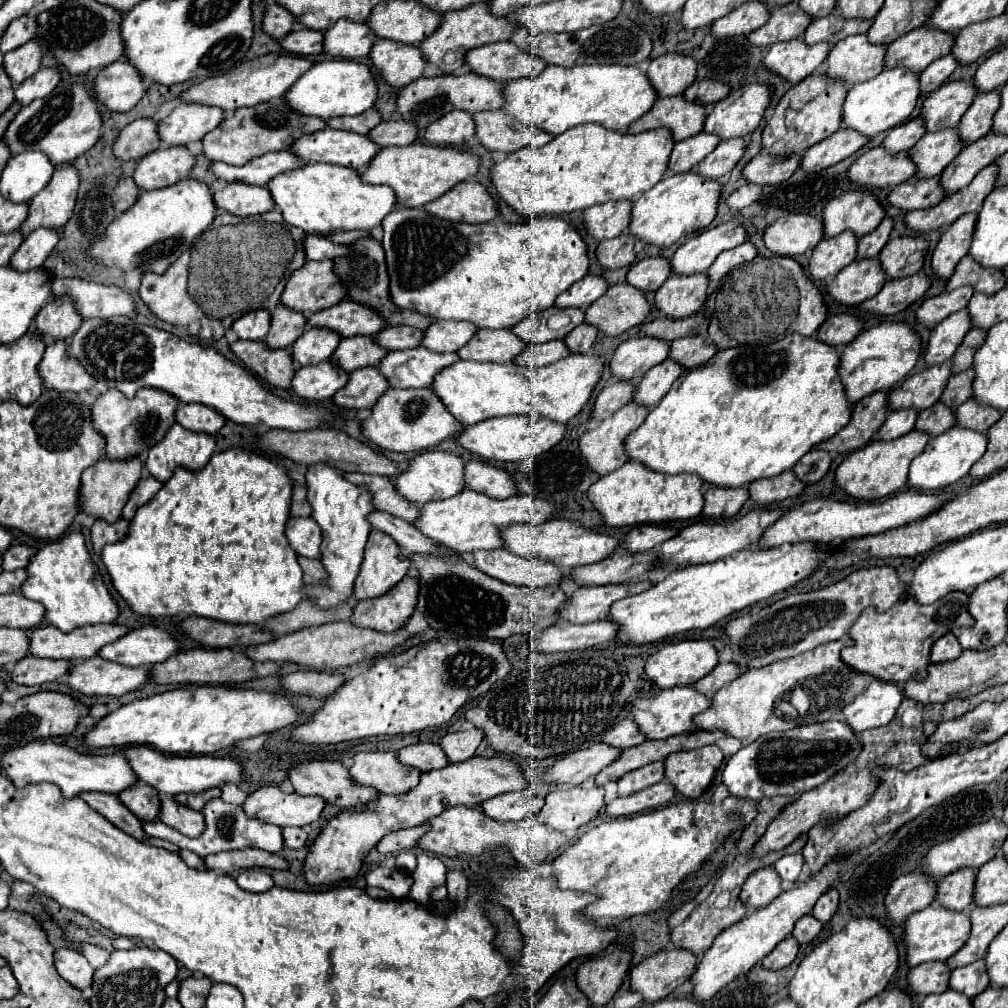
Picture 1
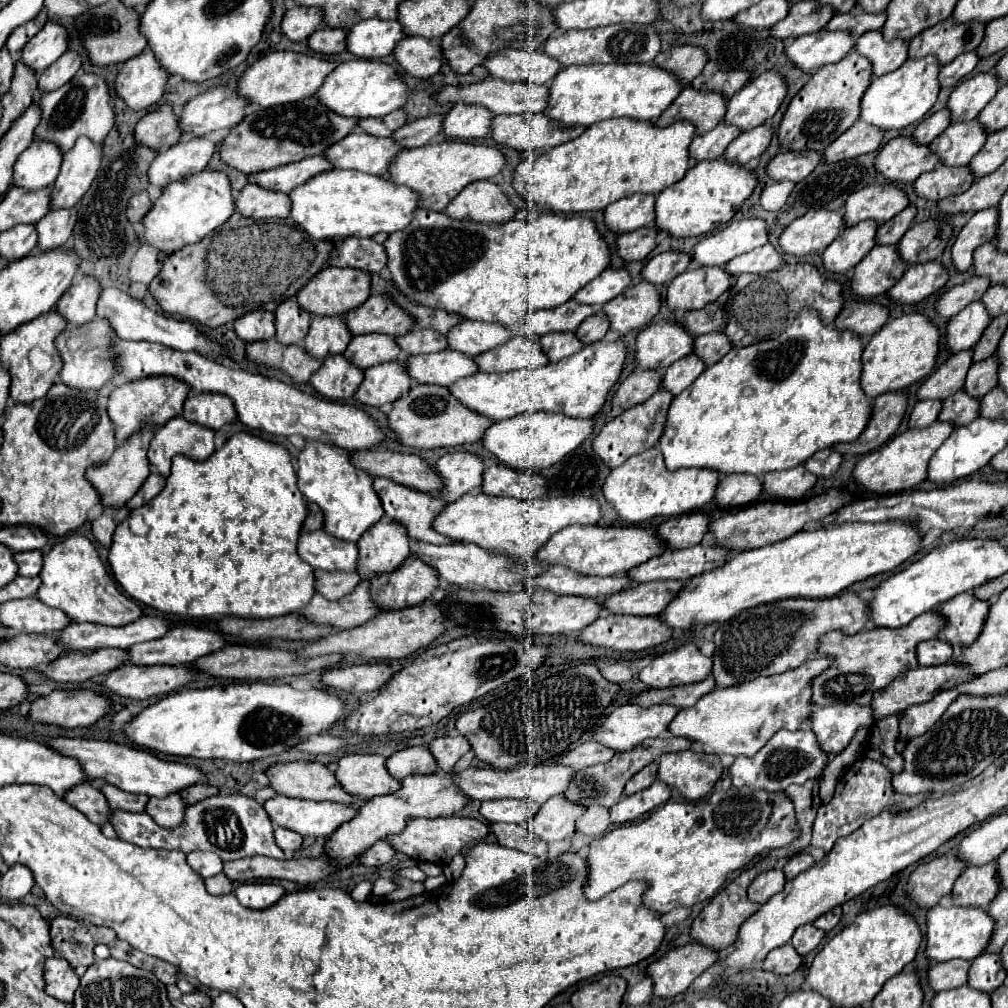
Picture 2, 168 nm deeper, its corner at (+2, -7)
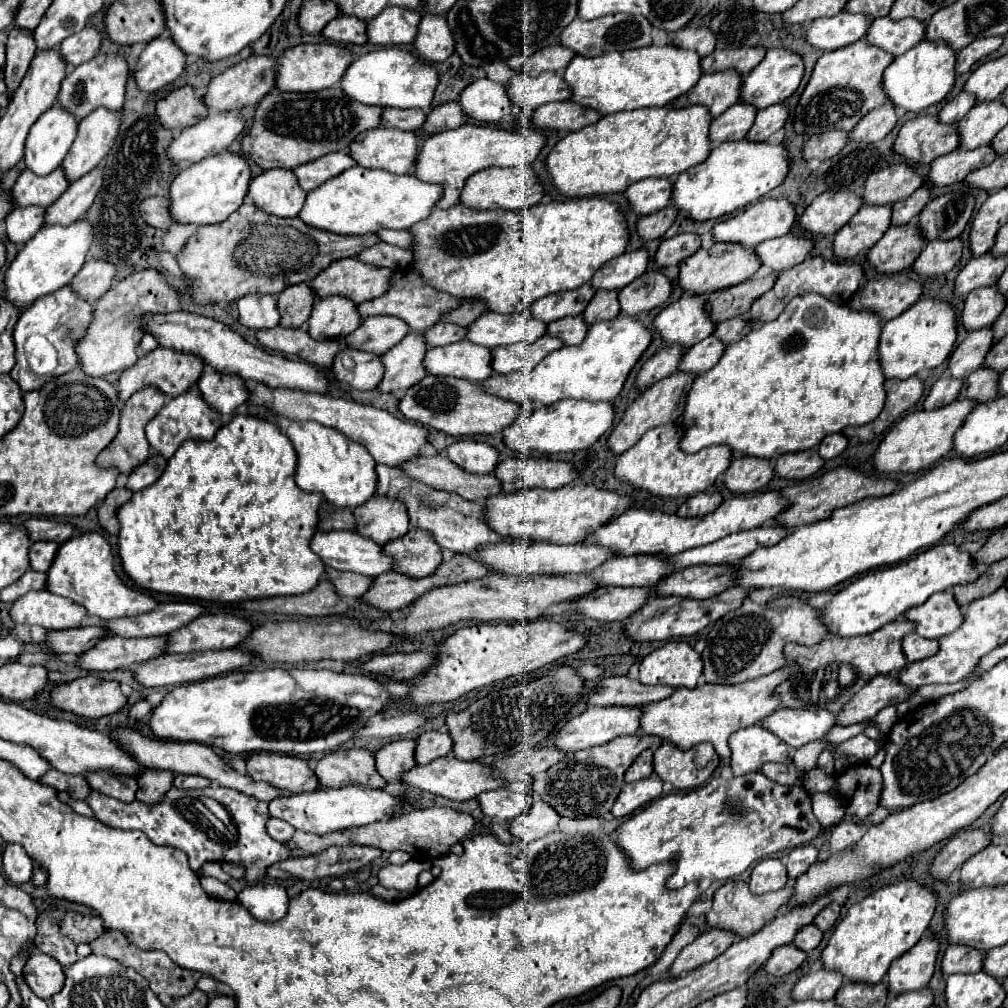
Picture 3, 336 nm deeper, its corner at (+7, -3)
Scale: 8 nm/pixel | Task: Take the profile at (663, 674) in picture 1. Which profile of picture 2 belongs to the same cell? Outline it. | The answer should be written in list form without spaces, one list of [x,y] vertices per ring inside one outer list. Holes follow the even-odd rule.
[[[685,643],[671,653],[655,657],[639,673],[639,679],[653,689],[689,685],[707,679],[711,675],[711,665],[711,659],[705,657],[693,643]]]

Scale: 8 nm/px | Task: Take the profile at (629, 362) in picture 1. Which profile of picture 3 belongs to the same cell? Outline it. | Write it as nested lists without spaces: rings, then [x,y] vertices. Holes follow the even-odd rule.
[[[682,295],[654,317],[652,327],[664,343],[688,349],[690,345],[712,335],[716,325],[708,319],[702,297]]]

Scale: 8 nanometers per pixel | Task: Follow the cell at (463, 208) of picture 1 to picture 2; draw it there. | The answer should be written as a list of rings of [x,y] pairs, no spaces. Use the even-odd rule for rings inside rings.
[[[489,179],[469,183],[445,209],[445,215],[453,219],[479,223],[509,221],[515,213],[517,209],[511,205],[499,183]]]

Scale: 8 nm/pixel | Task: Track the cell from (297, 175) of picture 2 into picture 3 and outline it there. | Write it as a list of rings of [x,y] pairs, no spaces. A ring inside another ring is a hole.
[[[336,151],[336,153],[330,153],[330,155],[322,155],[310,163],[304,163],[304,165],[298,165],[292,169],[298,185],[304,189],[304,191],[310,191],[314,187],[318,187],[320,183],[324,183],[326,179],[346,171],[348,167],[356,165],[354,159],[348,155],[348,153],[342,153],[342,151]]]

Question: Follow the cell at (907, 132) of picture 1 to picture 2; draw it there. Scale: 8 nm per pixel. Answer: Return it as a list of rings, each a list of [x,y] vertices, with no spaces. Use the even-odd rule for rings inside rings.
[[[941,109],[919,123],[919,127],[913,131],[915,141],[917,143],[931,143],[935,137],[939,137],[947,129],[947,125],[951,125],[951,111]]]

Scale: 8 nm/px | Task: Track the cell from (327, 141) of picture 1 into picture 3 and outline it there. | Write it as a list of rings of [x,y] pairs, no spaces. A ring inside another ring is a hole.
[[[376,127],[360,133],[350,143],[350,155],[360,167],[410,173],[418,151],[418,137],[410,131]]]

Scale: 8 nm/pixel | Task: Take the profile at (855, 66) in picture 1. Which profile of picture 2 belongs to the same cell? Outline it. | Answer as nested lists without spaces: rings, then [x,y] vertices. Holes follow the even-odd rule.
[[[877,29],[877,31],[867,31],[861,37],[857,37],[855,49],[857,53],[871,59],[873,73],[875,77],[879,77],[883,73],[895,71],[899,65],[907,61],[909,41],[903,41],[903,39],[885,41],[881,35],[881,29]]]

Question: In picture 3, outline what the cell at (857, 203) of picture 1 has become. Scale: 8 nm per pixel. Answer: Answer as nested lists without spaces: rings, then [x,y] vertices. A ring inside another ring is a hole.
[[[890,165],[872,173],[862,191],[864,205],[894,205],[910,197],[922,185],[922,177],[906,165]]]

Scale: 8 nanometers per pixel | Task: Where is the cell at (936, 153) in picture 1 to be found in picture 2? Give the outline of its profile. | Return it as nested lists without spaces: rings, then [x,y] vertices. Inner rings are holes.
[[[977,119],[967,123],[951,123],[929,147],[941,157],[945,165],[967,165],[985,145],[987,135],[987,129],[981,127]]]

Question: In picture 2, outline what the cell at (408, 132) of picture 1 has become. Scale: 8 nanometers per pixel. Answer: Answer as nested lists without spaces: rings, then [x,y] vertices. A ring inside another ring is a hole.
[[[429,115],[397,129],[393,133],[393,139],[405,149],[413,149],[437,141],[441,137],[439,131],[443,131],[443,115]]]

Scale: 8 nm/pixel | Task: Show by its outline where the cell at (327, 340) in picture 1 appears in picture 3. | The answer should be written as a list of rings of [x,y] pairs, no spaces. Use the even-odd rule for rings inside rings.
[[[332,295],[318,299],[308,319],[308,333],[316,341],[340,339],[360,325],[360,315],[350,299]]]

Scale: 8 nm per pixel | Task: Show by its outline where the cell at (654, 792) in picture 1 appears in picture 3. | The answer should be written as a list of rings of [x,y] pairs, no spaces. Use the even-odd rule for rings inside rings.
[[[646,777],[634,783],[626,783],[614,803],[614,807],[610,809],[610,813],[614,817],[626,817],[630,813],[634,813],[636,809],[648,805],[650,801],[658,799],[662,795],[662,779],[654,777]]]

